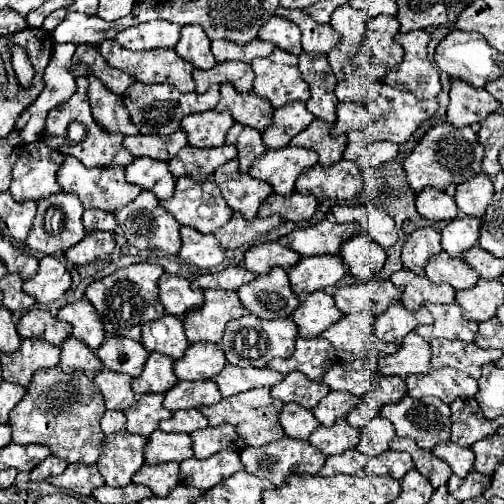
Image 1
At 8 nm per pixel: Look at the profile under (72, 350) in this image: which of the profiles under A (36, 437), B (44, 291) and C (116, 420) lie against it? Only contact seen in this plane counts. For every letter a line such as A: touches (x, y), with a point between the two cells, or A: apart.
A: touches (74, 371)
B: apart
C: apart

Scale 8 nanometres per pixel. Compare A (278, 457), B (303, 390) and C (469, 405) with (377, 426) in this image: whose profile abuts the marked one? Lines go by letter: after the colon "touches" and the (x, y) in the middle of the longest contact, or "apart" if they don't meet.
A: apart
B: apart
C: apart

